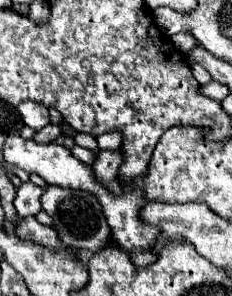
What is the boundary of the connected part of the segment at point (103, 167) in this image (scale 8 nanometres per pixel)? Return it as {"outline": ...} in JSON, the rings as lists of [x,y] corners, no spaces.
{"outline":[[[121,149],[117,151],[101,151],[99,157],[95,159],[95,163],[91,165],[93,177],[97,177],[97,181],[103,183],[105,189],[109,189],[115,195],[121,195],[123,187],[117,181],[117,169],[121,165]]]}

